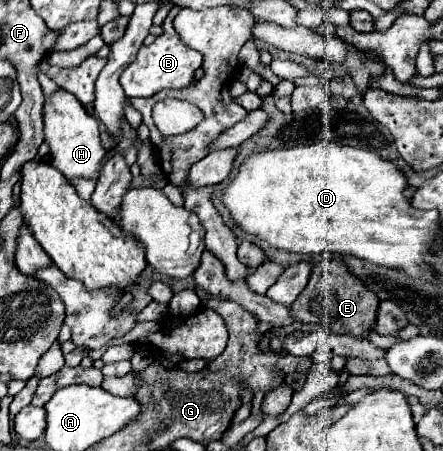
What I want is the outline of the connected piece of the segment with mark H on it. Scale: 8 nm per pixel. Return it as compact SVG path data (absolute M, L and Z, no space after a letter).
M58 89L44 103L44 137L50 143L50 157L52 165L60 169L68 179L84 177L90 181L100 179L100 171L104 167L106 149L100 139L98 121L86 113L82 103L68 91Z

